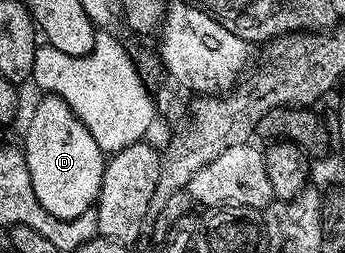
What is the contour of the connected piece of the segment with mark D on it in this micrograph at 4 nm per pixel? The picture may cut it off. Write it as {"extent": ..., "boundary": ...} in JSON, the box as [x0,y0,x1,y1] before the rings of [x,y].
{"extent":[23,94,107,221],"boundary":[[[51,94],[41,99],[27,125],[23,154],[38,202],[55,218],[68,221],[98,202],[107,159],[88,128],[62,99]]]}

